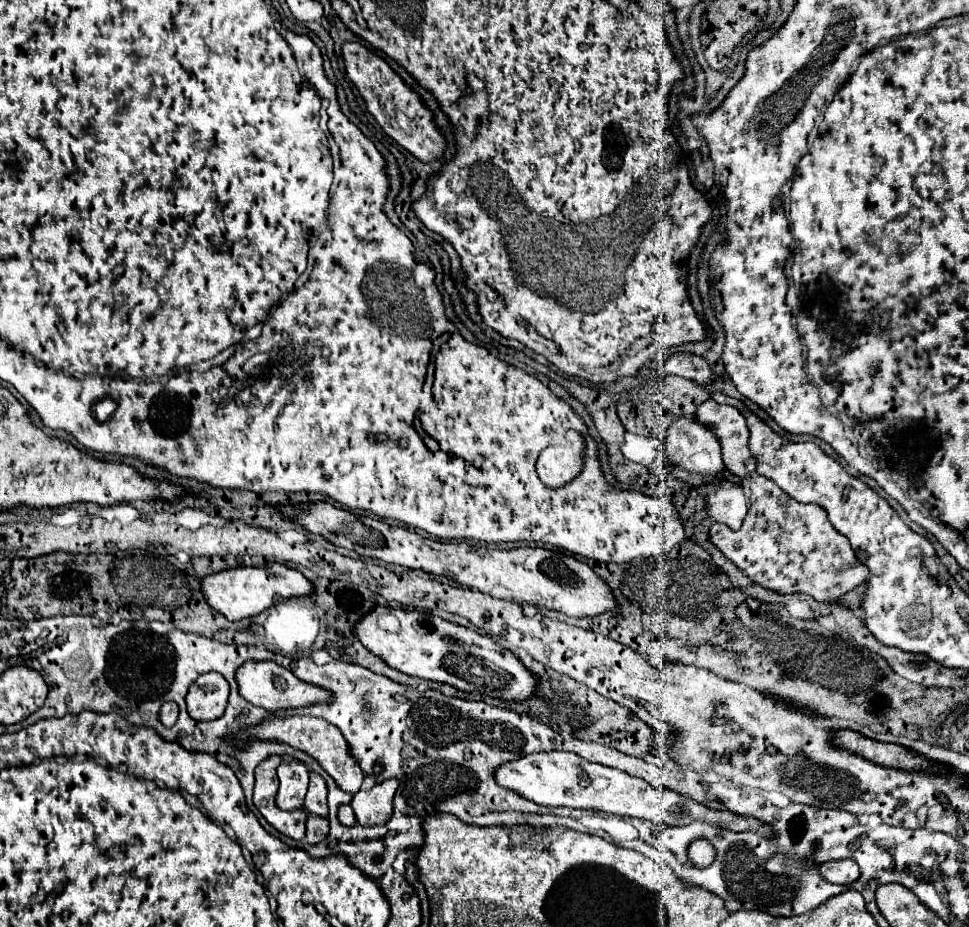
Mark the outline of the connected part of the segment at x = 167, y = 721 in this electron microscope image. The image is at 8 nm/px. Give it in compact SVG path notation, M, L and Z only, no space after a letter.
M167 702L161 706L161 712L159 712L159 720L163 726L171 728L175 722L177 722L177 716L179 716L179 708L175 702Z

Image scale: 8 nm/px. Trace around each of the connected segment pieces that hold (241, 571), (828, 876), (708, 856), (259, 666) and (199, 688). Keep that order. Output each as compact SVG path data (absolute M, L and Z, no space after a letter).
M267 564L251 568L231 568L203 578L203 594L211 608L217 608L227 620L245 620L253 618L273 604L287 598L305 598L315 592L313 584L297 570L287 568L285 564Z
M853 860L823 862L819 866L819 874L831 884L853 884L859 878L859 868Z
M693 840L693 844L689 846L689 860L697 868L707 868L707 860L713 860L713 858L715 858L715 850L713 846L709 846L709 842Z
M245 662L237 672L237 684L241 696L251 702L253 706L265 708L269 712L289 710L289 708L301 708L313 702L329 702L331 694L327 690L317 690L317 686L309 686L301 680L297 680L291 670L285 670L277 666L275 662Z
M207 672L207 674L199 676L193 682L193 686L189 688L189 692L185 696L187 712L197 722L217 720L223 716L223 712L227 708L227 698L229 698L227 680L217 672Z

